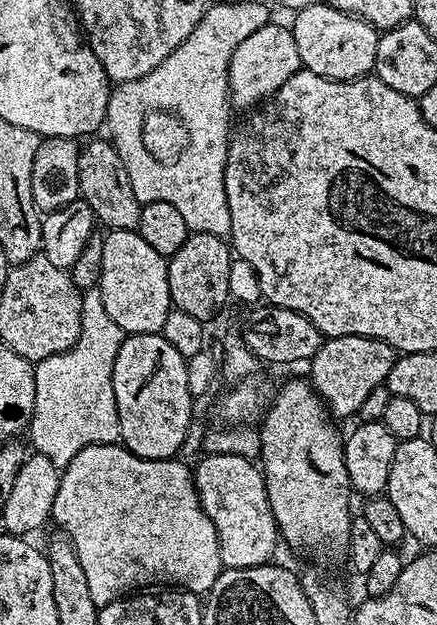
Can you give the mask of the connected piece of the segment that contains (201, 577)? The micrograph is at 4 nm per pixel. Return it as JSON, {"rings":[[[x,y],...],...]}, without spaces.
{"rings":[[[95,444],[83,448],[83,452],[79,452],[75,456],[75,460],[71,460],[61,470],[59,492],[55,496],[51,518],[54,523],[57,521],[62,526],[60,529],[72,538],[74,546],[77,547],[79,564],[83,564],[83,572],[87,575],[91,600],[95,600],[95,604],[99,608],[132,595],[134,592],[144,591],[146,588],[180,588],[189,590],[198,596],[205,596],[208,595],[209,589],[213,587],[223,569],[219,556],[219,536],[215,532],[215,524],[211,524],[211,516],[207,516],[207,512],[201,507],[201,500],[197,495],[197,485],[193,482],[193,470],[185,467],[177,458],[147,460],[135,456],[120,444]]]}

